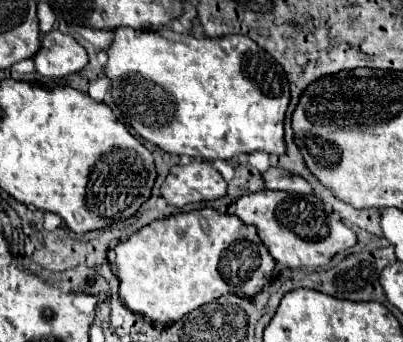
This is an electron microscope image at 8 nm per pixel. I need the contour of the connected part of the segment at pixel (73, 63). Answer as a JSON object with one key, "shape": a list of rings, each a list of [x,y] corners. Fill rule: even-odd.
{"shape":[[[53,30],[43,36],[41,50],[35,54],[35,68],[41,76],[63,78],[83,70],[89,62],[87,50],[71,34]]]}

